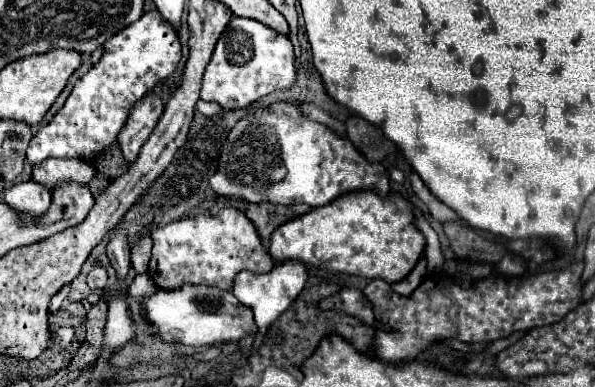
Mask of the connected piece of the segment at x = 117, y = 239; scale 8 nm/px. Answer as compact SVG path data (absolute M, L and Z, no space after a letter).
M117 230L111 242L107 244L107 258L111 266L115 268L115 272L119 272L119 276L125 276L129 272L131 268L129 244L127 244L127 234L123 234L123 230Z

